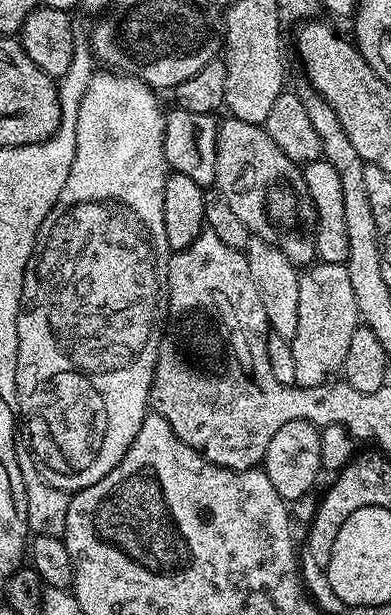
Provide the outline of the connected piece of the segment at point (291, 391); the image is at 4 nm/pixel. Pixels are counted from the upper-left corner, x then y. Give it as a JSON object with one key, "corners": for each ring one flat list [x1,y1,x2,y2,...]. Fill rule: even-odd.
{"corners":[[231,248,230,256,230,296,202,296,198,304,182,304,174,300,174,312,168,316,162,345,156,358,154,377,150,387,149,407,166,419,168,426,192,450,199,452,208,462,233,472,243,472,261,465,266,458,268,442,276,435,276,430,284,422,310,421,313,416,347,416,352,411,349,391,325,392,325,387,301,388,276,382,272,366,268,363,268,342,270,323,266,321,264,306,256,282,252,282,252,270,248,270,245,251]]}

